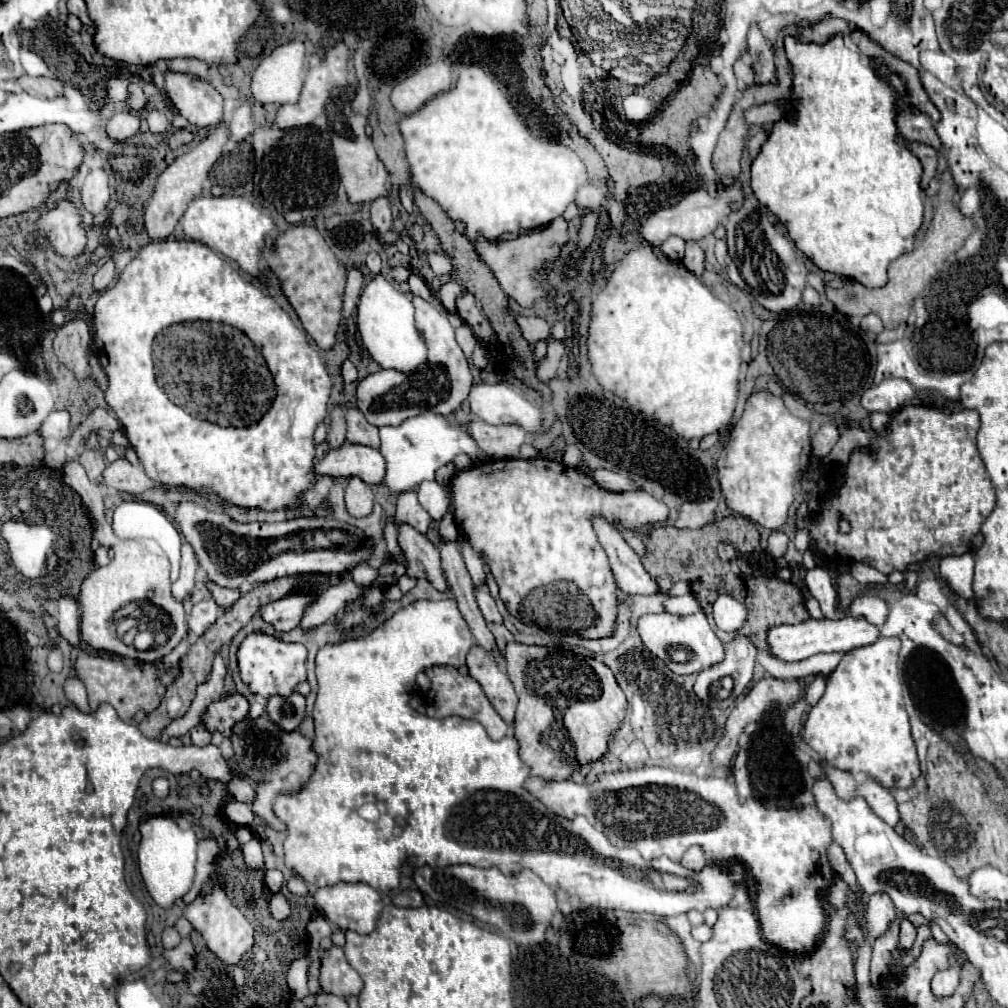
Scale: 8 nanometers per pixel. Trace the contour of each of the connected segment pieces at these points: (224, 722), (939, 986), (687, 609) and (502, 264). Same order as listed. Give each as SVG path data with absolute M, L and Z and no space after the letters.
M229 695L217 703L211 703L207 707L205 715L201 717L201 725L205 729L219 729L225 737L231 737L233 725L237 721L243 721L249 711L249 701L243 695Z
M955 947L955 951L953 951L953 955L957 957L955 963L953 963L951 967L943 969L943 971L937 971L935 977L933 977L933 981L931 981L931 991L933 991L935 997L947 997L947 995L953 995L955 989L959 987L961 969L963 969L963 965L965 965L967 959L965 959L965 953L959 951L957 947Z
M687 593L683 597L671 597L671 595L665 595L665 597L667 597L667 601L665 601L665 611L667 613L691 615L691 613L695 613L695 611L701 609L699 601L691 593Z
M557 217L547 229L543 231L533 231L529 235L521 235L515 241L503 241L503 243L493 243L483 239L483 243L473 243L477 247L477 253L481 255L481 259L491 267L495 279L499 281L501 289L515 299L521 307L531 307L535 297L541 297L541 283L535 283L531 279L531 273L537 271L539 267L547 265L551 267L553 261L559 255L559 247L565 245L567 241L567 221L563 217Z

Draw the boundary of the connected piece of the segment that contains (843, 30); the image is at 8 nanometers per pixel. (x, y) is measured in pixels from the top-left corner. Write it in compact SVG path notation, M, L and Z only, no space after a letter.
M825 17L823 21L814 25L814 37L817 44L824 44L835 35L851 35L853 27L843 21L843 19L835 19L835 17Z

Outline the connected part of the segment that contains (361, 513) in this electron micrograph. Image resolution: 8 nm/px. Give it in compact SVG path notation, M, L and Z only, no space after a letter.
M351 477L345 489L345 507L353 517L367 517L373 509L373 491L371 485L359 477Z

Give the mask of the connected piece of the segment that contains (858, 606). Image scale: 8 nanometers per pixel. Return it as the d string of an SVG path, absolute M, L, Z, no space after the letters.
M859 597L859 599L853 601L849 613L851 615L863 615L863 617L867 617L869 623L881 627L885 623L885 619L887 619L889 609L887 609L885 601L881 601L877 597Z

